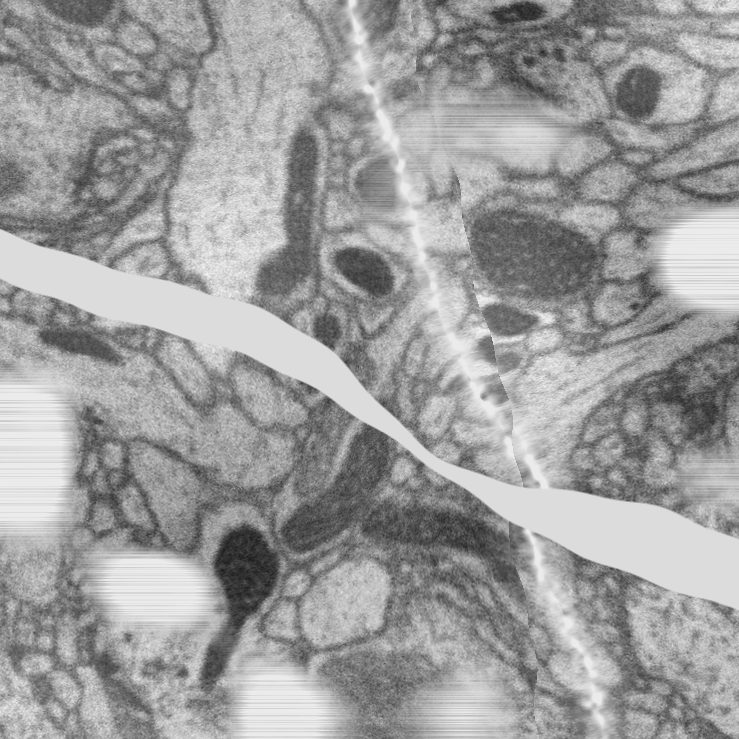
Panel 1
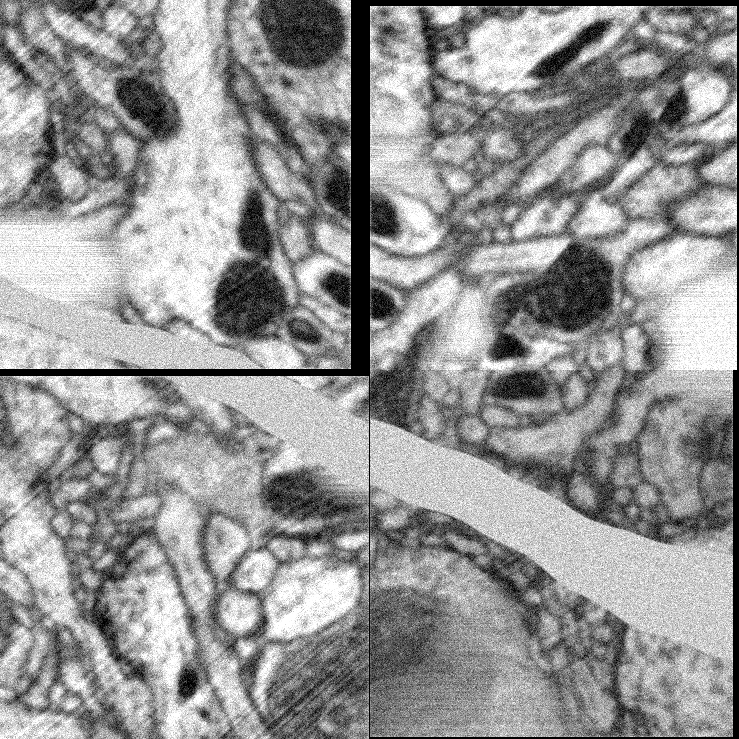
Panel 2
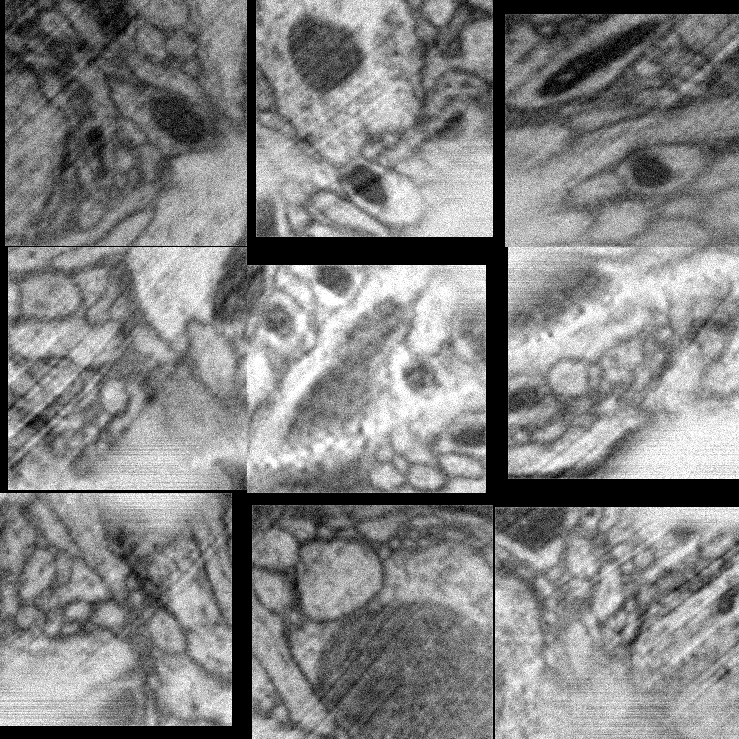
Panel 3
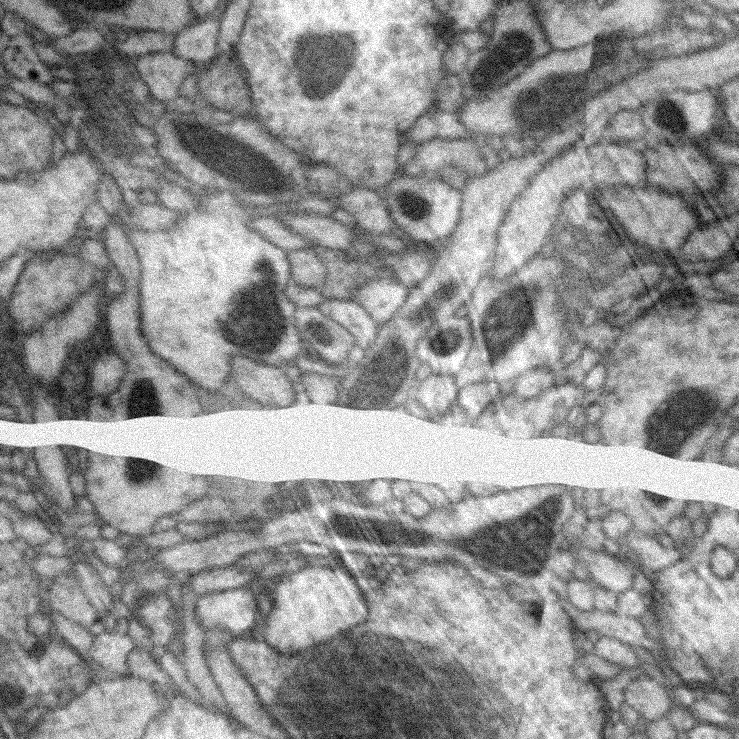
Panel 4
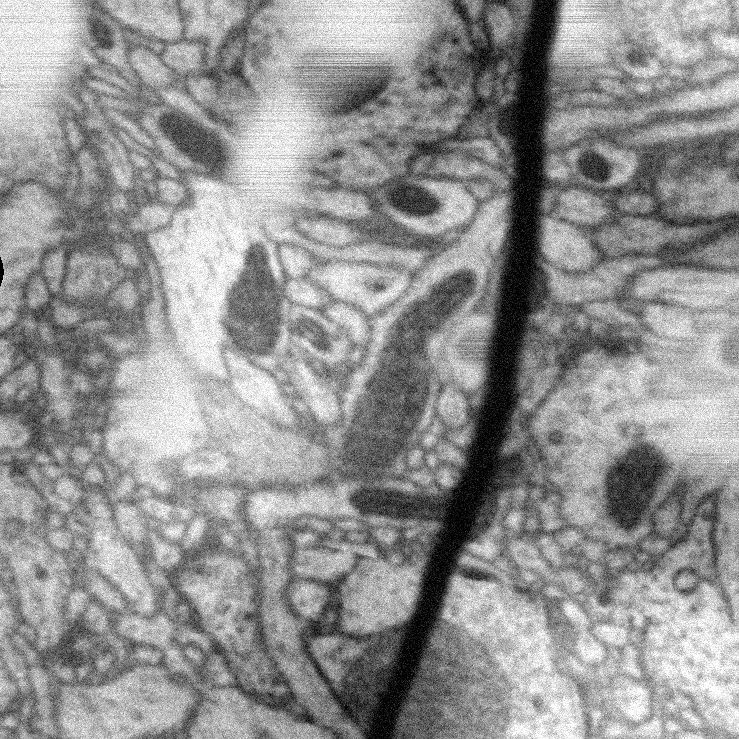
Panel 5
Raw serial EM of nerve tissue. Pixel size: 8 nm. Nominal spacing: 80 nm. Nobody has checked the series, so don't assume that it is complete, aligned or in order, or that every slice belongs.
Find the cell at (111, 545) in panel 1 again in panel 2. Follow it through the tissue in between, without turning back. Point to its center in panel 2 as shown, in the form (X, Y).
(145, 507)

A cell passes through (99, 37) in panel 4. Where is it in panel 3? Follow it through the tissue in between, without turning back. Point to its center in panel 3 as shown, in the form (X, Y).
(53, 25)

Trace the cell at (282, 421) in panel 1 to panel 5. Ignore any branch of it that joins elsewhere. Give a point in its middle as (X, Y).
(323, 403)

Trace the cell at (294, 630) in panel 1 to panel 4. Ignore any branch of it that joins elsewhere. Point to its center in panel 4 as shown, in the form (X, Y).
(235, 609)

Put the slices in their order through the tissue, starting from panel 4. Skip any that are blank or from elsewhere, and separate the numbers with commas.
4, 5, 3, 2, 1

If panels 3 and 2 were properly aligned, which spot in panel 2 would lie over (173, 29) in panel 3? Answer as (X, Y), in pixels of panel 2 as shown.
(144, 13)

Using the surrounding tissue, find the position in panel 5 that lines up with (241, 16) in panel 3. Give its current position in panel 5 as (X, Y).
(240, 33)

